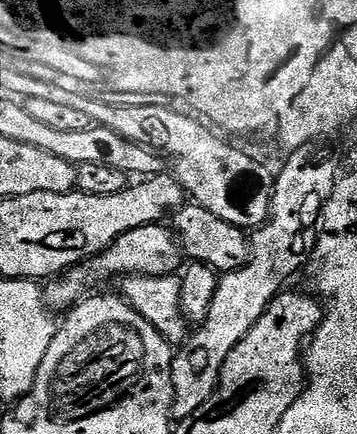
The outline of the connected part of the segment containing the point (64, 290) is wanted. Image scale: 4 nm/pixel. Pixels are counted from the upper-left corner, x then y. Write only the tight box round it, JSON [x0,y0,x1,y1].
[43,224,182,312]

